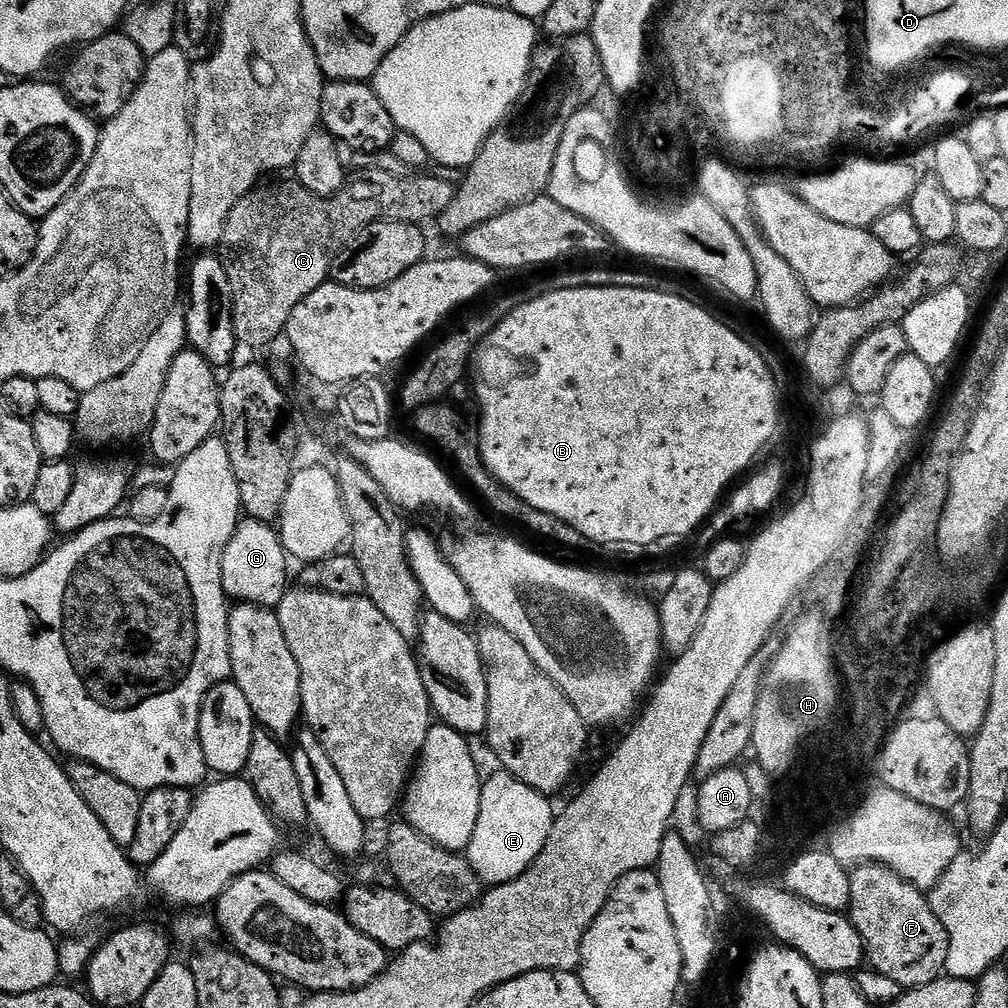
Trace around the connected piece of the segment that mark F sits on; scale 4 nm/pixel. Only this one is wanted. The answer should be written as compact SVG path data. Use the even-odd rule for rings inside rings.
M862 864L851 869L848 899L850 919L864 943L867 963L875 971L898 982L902 990L940 979L946 966L948 935L921 889L882 864Z

